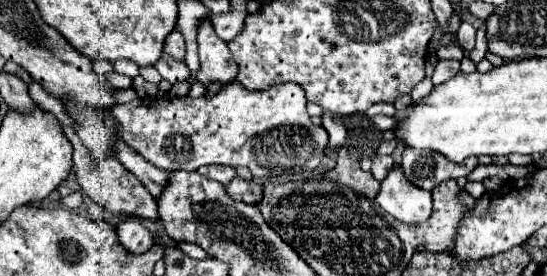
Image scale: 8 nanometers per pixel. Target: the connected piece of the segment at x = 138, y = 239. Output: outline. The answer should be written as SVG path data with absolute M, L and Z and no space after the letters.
M123 221L117 225L117 235L127 251L145 253L153 245L153 235L139 221Z

